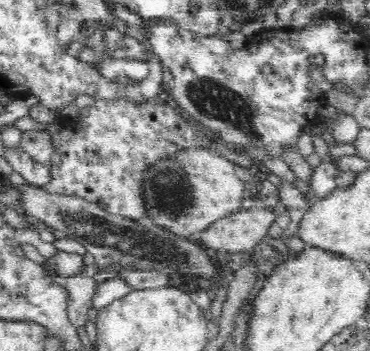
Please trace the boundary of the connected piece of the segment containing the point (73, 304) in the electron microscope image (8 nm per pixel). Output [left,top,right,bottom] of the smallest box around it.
[52,273,98,329]

